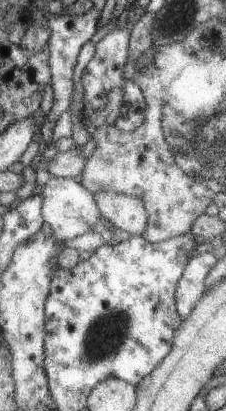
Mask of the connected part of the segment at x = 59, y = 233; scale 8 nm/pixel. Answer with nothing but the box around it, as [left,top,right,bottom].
[40,177,101,241]

